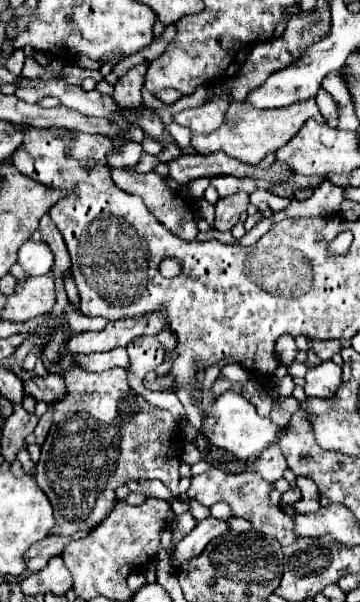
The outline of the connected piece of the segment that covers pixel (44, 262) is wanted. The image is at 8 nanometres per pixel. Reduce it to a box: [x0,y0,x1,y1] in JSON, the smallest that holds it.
[19,241,53,277]

